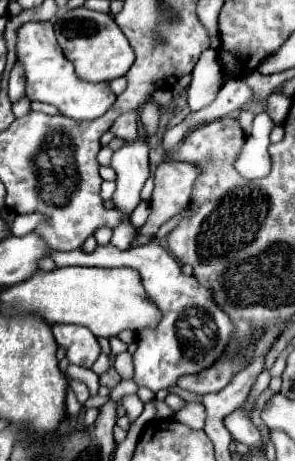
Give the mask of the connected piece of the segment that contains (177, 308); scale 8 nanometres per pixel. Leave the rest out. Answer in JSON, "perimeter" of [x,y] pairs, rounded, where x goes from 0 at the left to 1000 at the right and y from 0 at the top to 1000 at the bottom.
{"perimeter":[[[495,527],[427,544],[407,544],[386,531],[325,536],[319,549],[285,549],[278,540],[231,549],[176,544],[169,557],[197,579],[447,579],[481,592],[488,627],[549,675],[549,696],[529,714],[488,714],[488,722],[468,722],[454,826],[471,839],[532,852],[593,835],[614,813],[698,800],[719,783],[732,783],[732,774],[746,774],[746,761],[773,748],[773,731],[786,731],[786,696],[773,696],[773,683],[725,662],[712,627],[692,627],[658,601],[624,597],[597,562],[536,527]]]}

